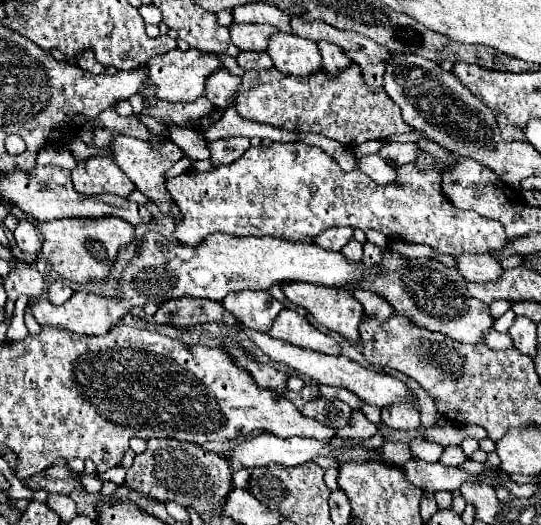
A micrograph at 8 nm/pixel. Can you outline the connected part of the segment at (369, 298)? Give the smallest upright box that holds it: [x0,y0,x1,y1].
[353,290,393,320]

